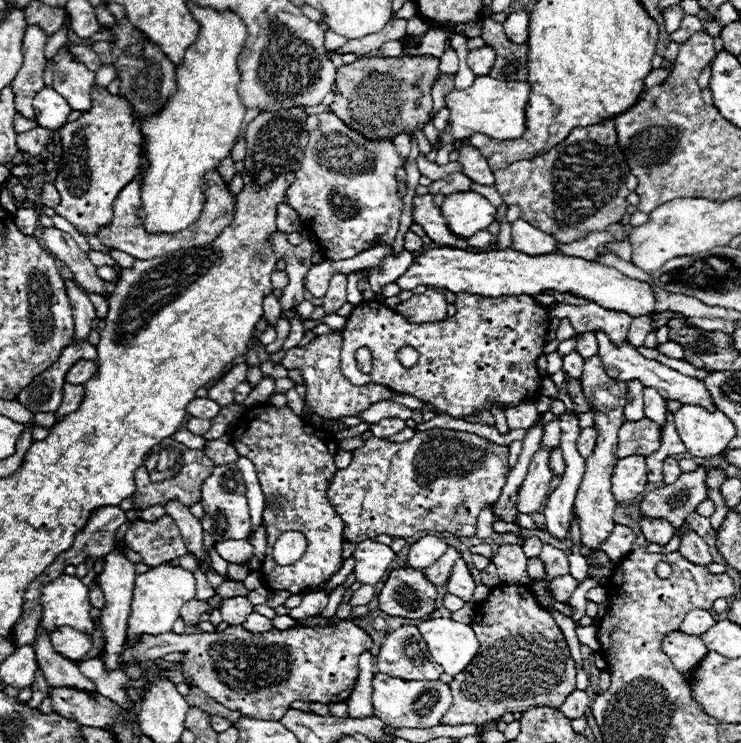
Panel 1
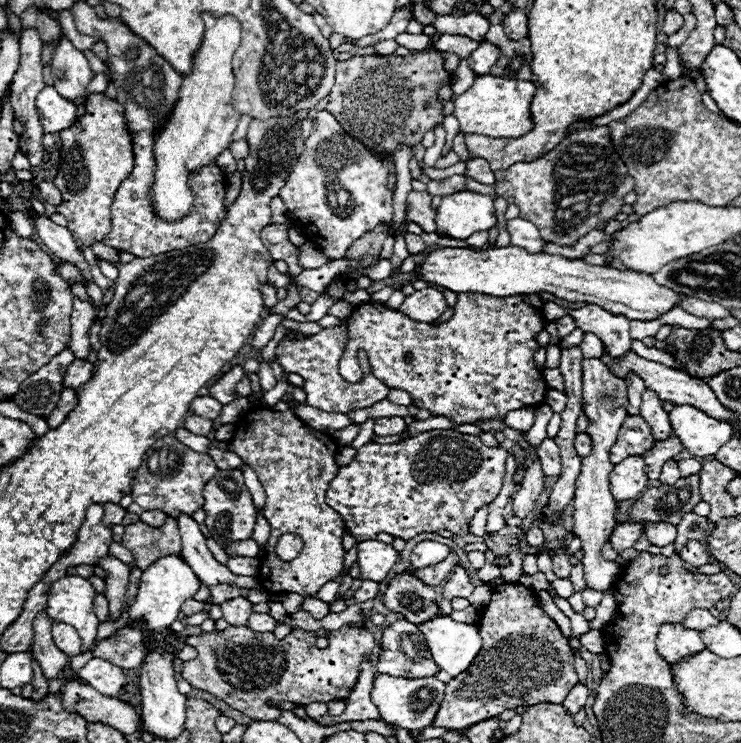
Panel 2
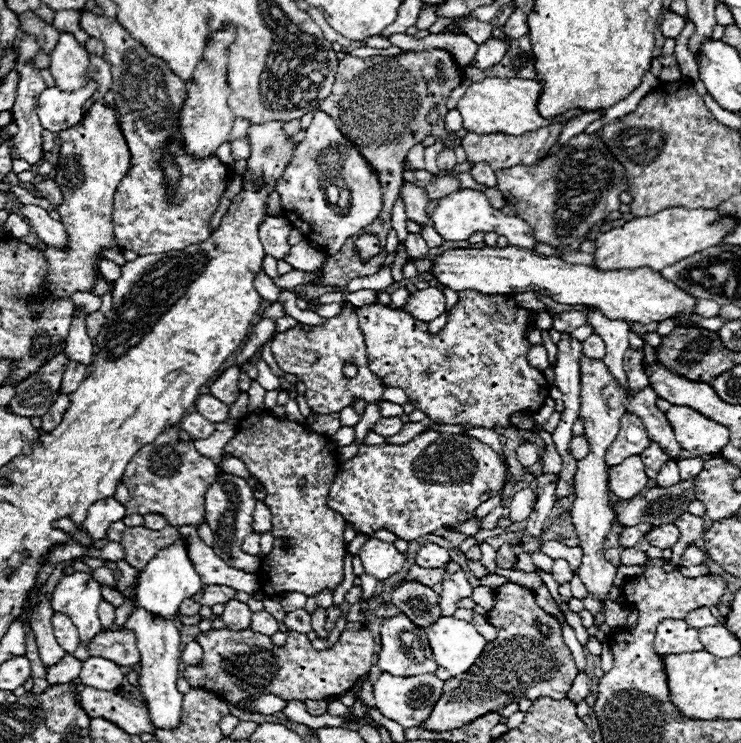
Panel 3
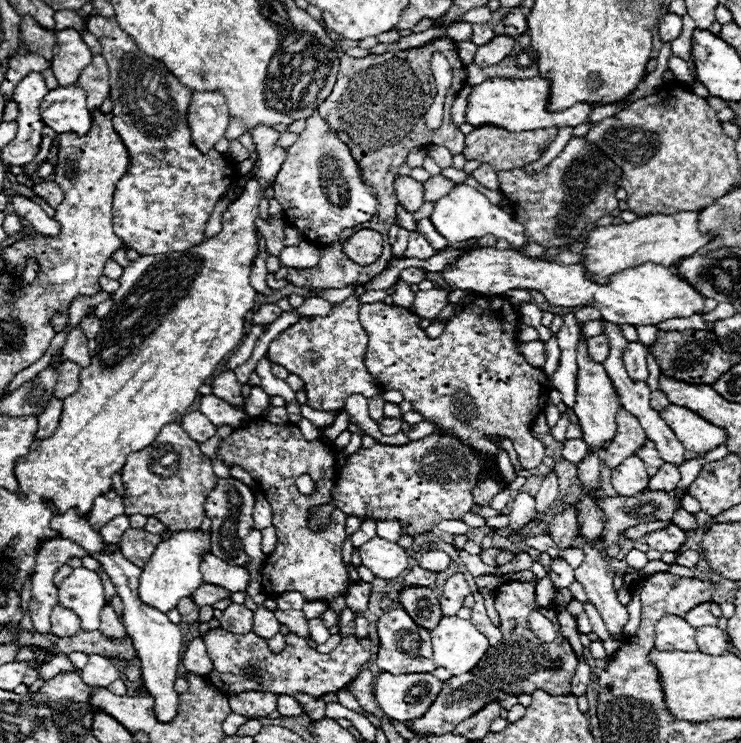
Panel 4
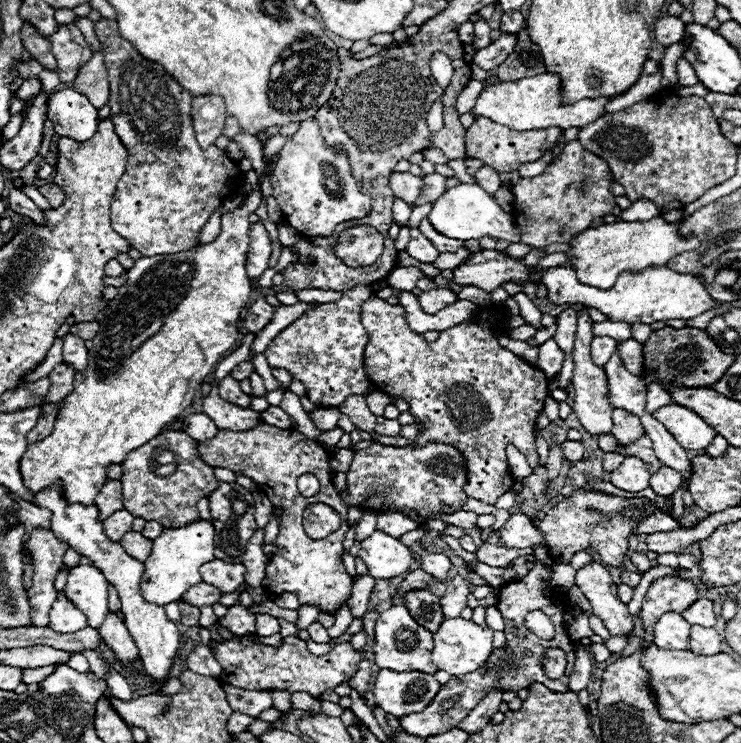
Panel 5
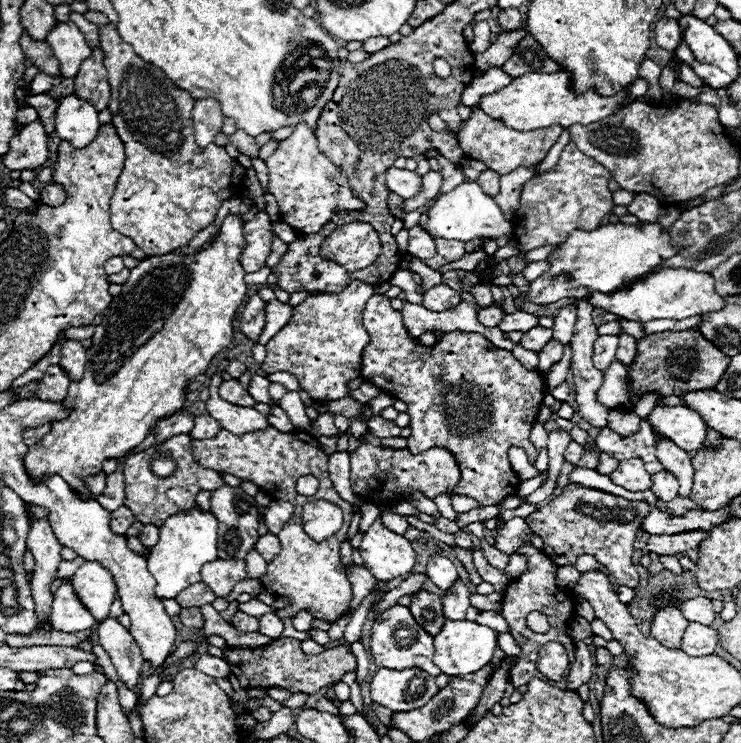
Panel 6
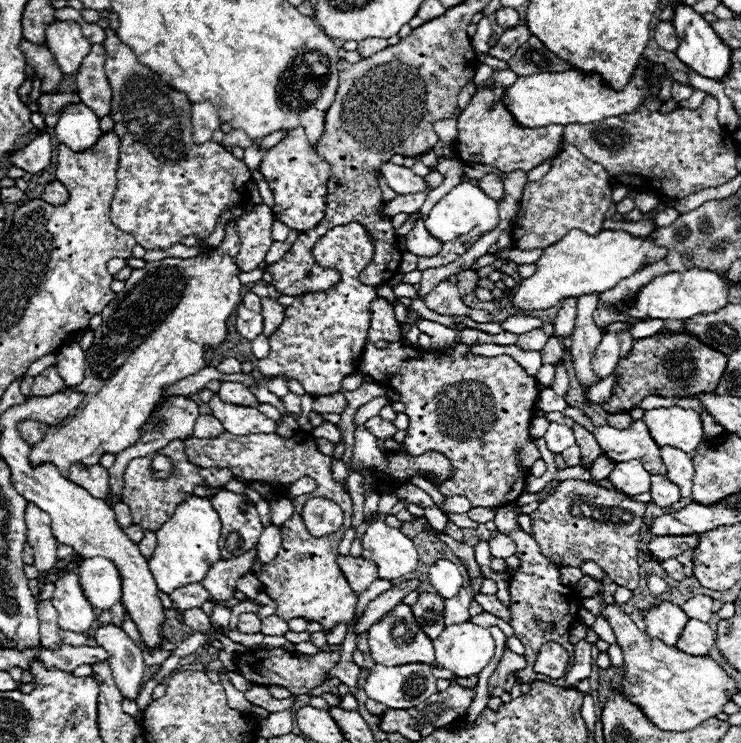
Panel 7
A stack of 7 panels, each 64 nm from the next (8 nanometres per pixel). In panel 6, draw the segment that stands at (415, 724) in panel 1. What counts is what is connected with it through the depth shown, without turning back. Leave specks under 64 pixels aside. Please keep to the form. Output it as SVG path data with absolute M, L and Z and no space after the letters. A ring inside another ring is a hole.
M378 668L370 680L370 696L374 702L392 712L408 712L422 708L440 688L434 676L420 668L390 670Z

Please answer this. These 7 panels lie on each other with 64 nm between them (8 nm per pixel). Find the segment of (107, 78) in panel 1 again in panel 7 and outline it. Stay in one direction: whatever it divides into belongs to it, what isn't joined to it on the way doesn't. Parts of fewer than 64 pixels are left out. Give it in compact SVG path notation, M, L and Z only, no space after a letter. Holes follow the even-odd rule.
M70 104L62 110L60 120L54 128L56 140L66 144L72 152L84 152L98 142L102 136L100 118L84 104Z

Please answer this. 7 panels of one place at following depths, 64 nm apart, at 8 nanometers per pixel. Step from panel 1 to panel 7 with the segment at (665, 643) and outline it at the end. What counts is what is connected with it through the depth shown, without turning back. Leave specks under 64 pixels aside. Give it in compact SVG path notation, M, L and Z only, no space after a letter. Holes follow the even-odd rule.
M672 602L654 604L648 610L642 610L642 616L646 622L646 634L664 640L668 646L676 646L680 630L688 622L684 610Z

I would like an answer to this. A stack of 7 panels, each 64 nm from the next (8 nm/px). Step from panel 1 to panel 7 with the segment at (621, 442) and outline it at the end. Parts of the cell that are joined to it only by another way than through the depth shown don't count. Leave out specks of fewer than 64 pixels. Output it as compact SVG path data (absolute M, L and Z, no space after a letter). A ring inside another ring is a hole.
M628 412L608 414L608 424L612 424L614 428L628 428L628 424L632 424L632 418L630 418ZM598 456L598 460L592 464L592 468L590 468L590 474L592 474L592 480L604 480L604 478L608 478L608 474L612 472L612 468L614 468L614 464L616 462L612 462L612 460L608 460L608 456Z

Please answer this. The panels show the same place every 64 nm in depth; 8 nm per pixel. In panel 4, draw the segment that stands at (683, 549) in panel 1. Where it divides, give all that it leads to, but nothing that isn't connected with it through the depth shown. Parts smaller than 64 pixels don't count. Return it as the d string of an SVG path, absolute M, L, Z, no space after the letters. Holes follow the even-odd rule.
M694 550L682 552L682 554L678 556L678 564L680 564L680 566L686 566L686 568L694 568L698 562L700 562L700 554L694 552Z

